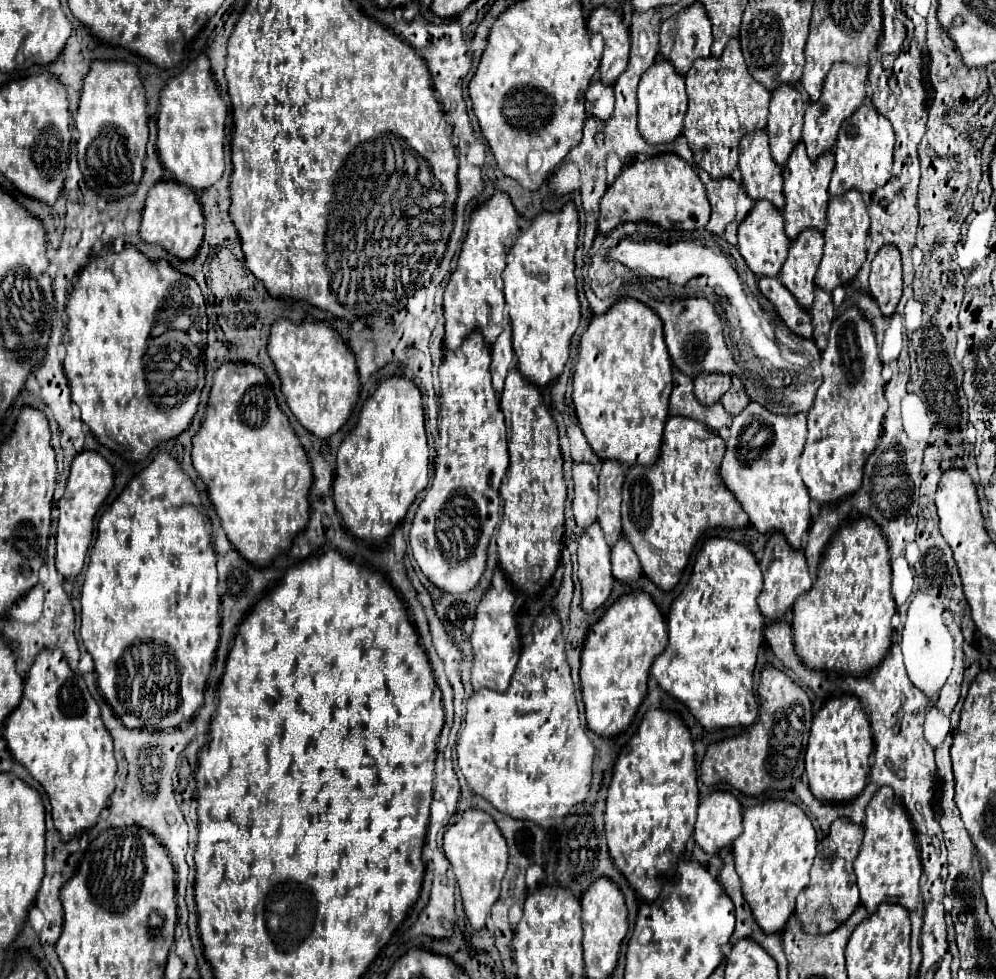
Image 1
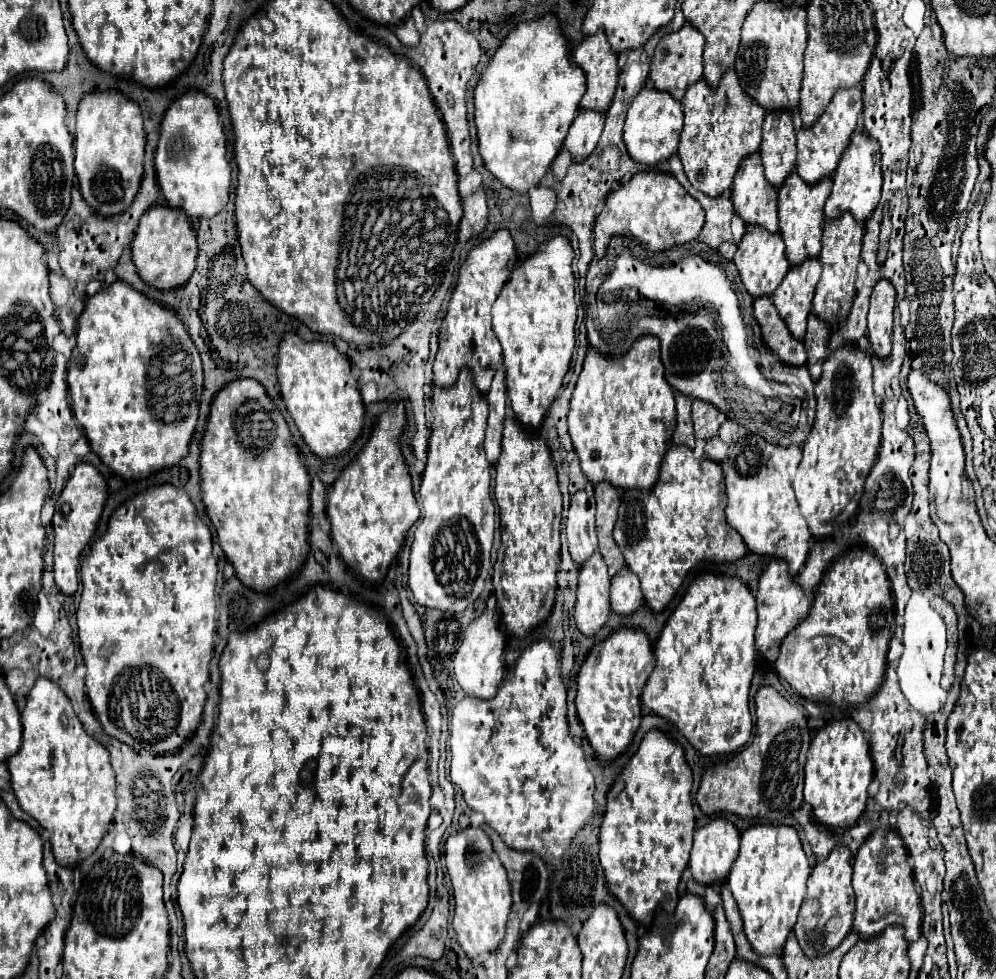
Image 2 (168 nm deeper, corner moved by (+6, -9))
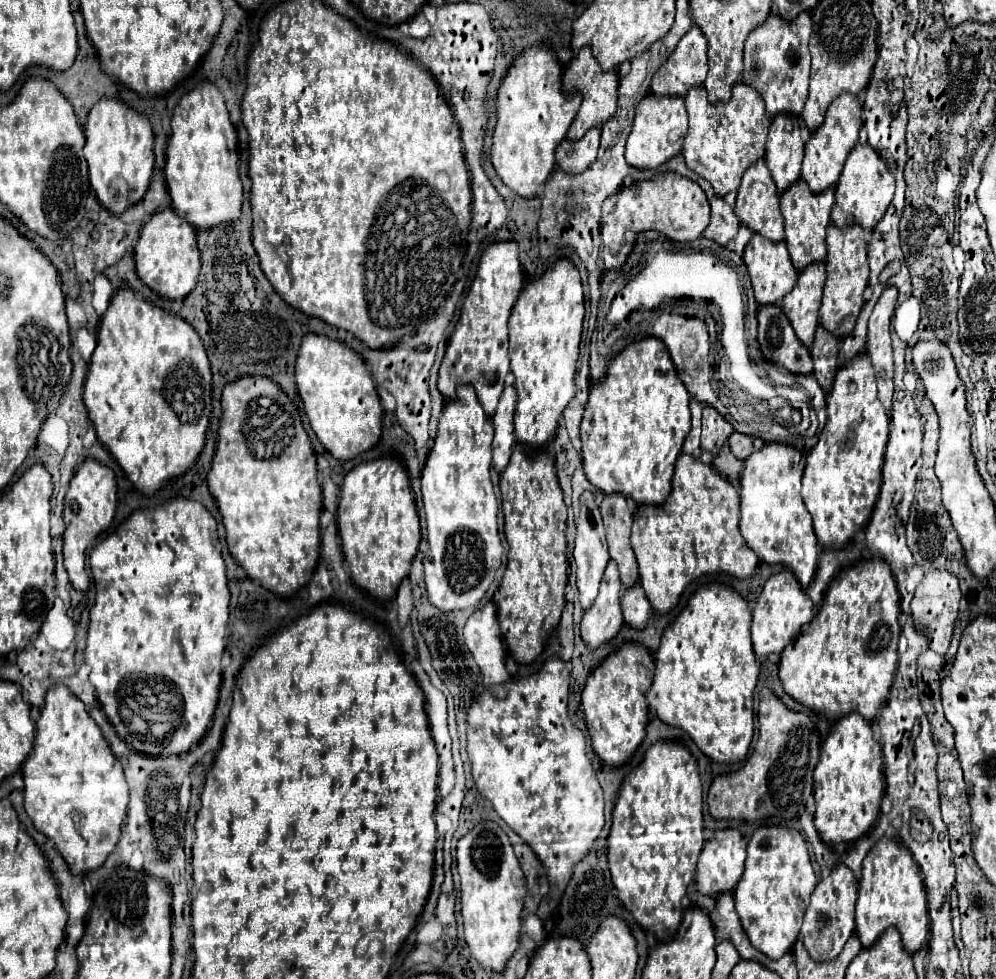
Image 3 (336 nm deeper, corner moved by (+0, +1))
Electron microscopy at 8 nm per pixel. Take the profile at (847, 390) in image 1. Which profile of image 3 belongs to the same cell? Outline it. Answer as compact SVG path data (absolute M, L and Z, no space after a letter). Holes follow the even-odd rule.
M859 353L835 375L827 395L827 423L817 445L807 455L803 473L801 495L823 547L843 547L871 517L881 487L887 437L889 415L877 397L875 369L869 353Z

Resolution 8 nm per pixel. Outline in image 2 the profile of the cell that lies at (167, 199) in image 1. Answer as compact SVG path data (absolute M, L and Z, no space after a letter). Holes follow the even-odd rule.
M151 207L145 211L131 243L131 257L137 267L137 275L145 281L145 285L159 291L169 291L185 285L195 269L197 257L197 235L187 215L173 207Z

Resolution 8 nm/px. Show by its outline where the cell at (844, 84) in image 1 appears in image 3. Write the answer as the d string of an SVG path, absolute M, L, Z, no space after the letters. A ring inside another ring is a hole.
M841 93L829 105L823 125L811 133L809 141L805 143L805 159L803 159L801 177L809 183L813 193L821 193L823 189L837 183L839 173L843 169L843 163L845 163L849 151L851 151L851 147L855 147L855 143L859 139L859 129L863 125L861 113L863 113L863 105L859 101L859 95Z

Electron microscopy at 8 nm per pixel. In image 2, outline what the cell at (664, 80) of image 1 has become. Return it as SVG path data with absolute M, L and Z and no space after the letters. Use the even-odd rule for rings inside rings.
M647 85L633 99L633 103L627 111L625 129L623 129L623 143L627 147L629 157L633 157L633 161L653 165L653 163L665 161L677 153L681 129L683 129L681 103L677 99L673 99L669 93L657 91L655 87Z

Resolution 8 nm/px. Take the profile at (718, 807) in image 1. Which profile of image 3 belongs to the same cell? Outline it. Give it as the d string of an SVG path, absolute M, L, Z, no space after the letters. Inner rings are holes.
M727 827L713 833L709 841L705 841L703 851L697 861L697 889L703 895L719 895L723 891L733 891L739 877L743 875L743 863L745 863L745 839L739 833L739 829Z

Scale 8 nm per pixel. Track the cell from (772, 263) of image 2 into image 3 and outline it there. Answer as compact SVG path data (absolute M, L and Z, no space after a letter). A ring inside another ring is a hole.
M753 233L751 241L745 247L743 261L747 265L753 293L755 293L755 299L759 305L769 305L769 303L781 301L793 289L793 285L797 281L797 271L789 259L789 251L787 251L785 241L771 241L771 239L761 237L759 233Z

